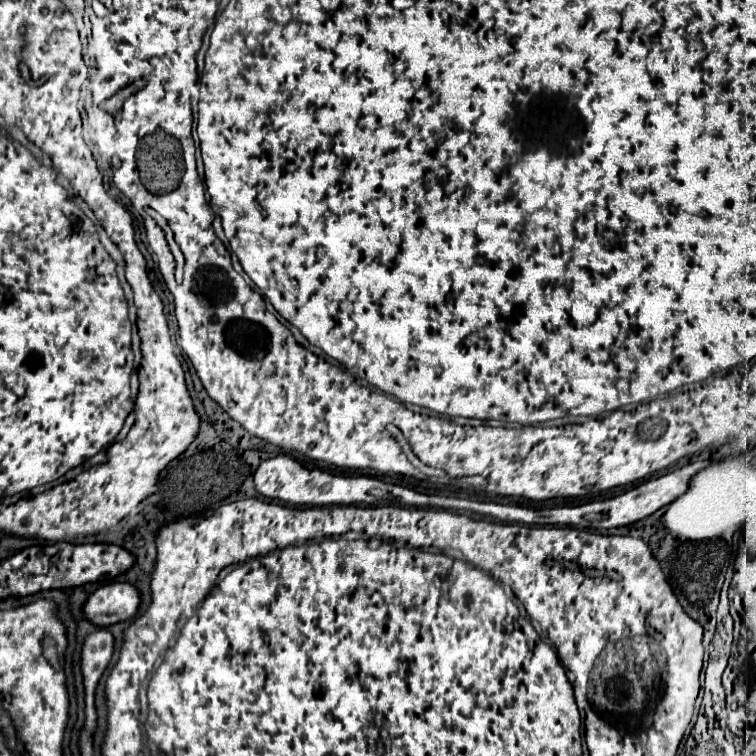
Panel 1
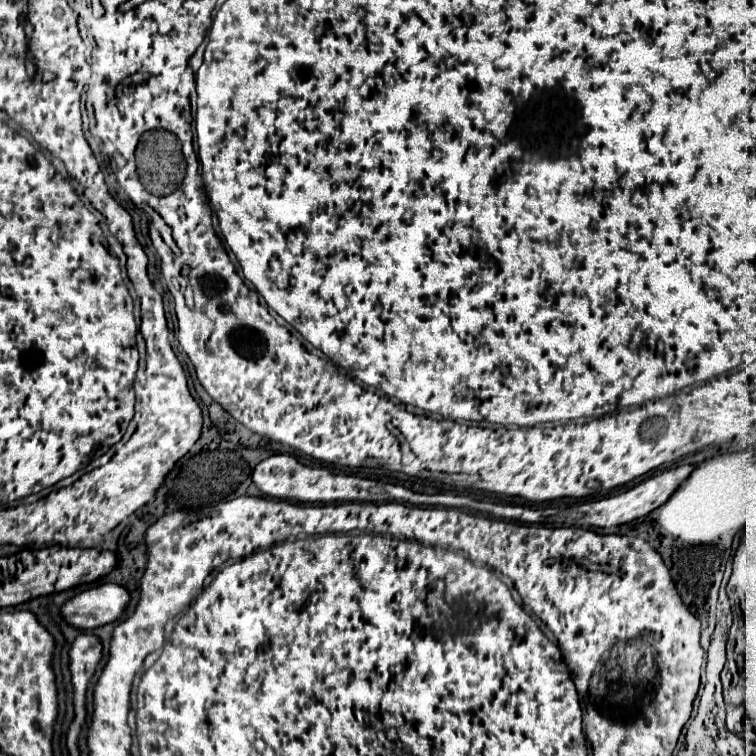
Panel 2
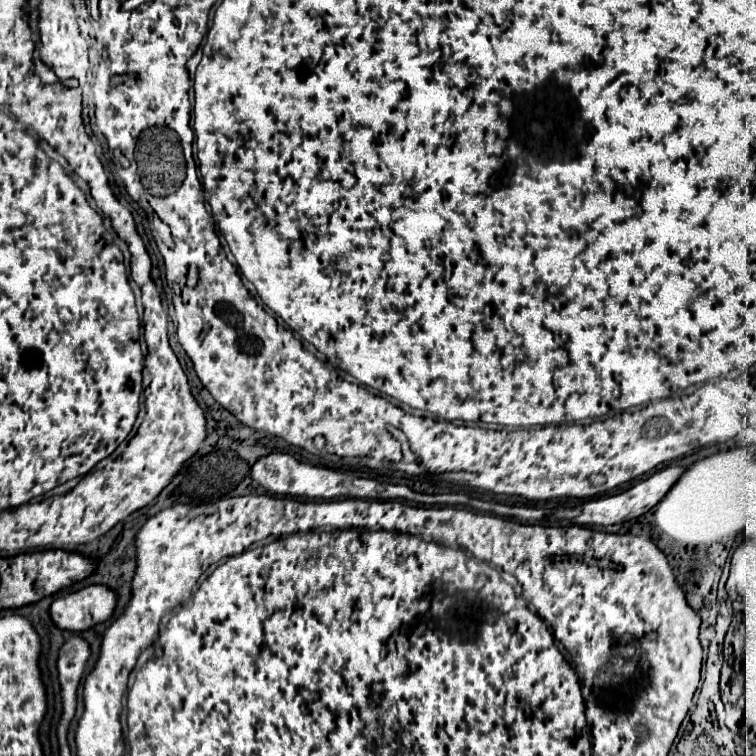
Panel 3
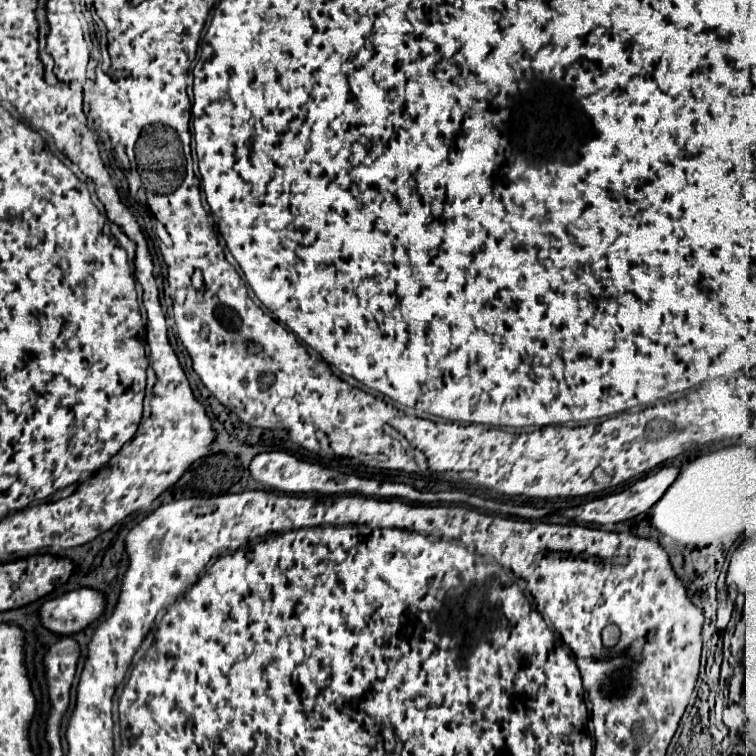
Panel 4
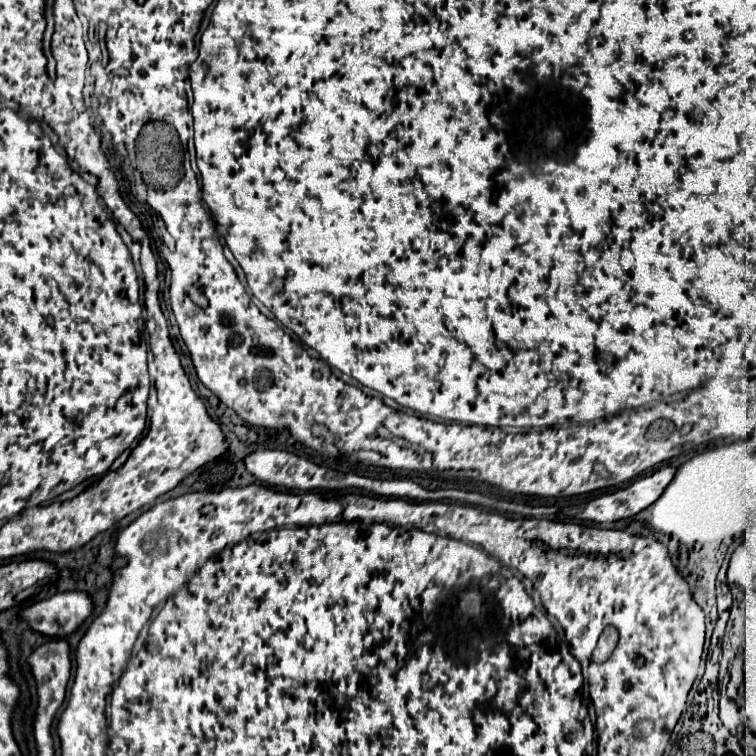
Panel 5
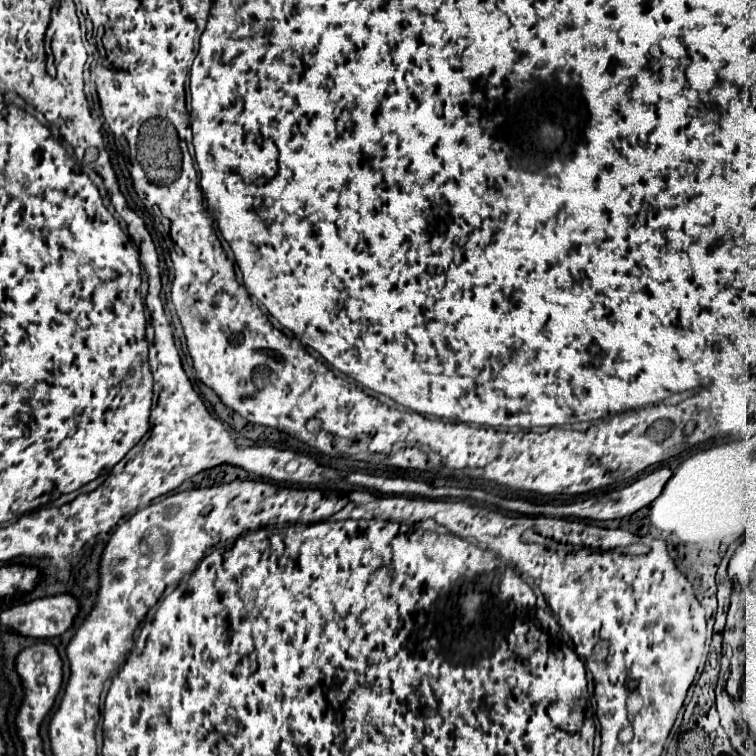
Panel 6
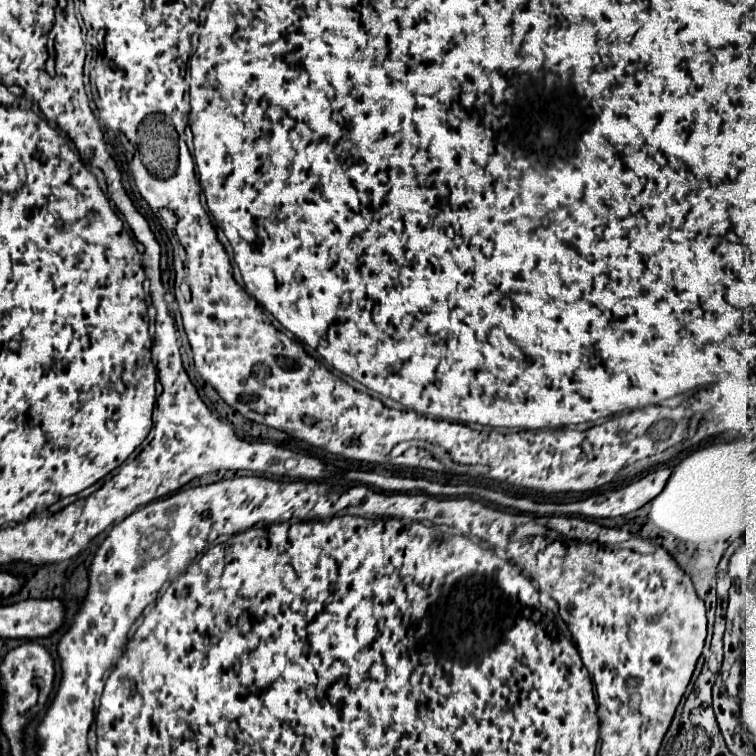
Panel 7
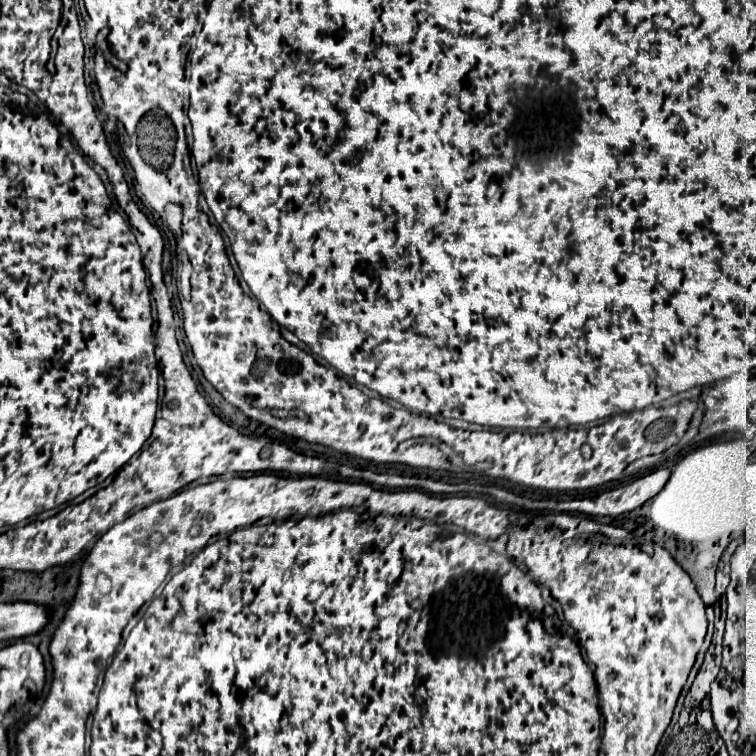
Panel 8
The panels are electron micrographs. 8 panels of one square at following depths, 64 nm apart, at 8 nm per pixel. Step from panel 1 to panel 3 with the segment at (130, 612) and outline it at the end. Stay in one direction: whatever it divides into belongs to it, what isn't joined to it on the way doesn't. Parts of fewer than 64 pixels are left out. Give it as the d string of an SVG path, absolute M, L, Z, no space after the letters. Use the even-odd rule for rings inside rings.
M104 584L86 586L66 598L58 598L50 606L50 616L58 628L82 632L110 620L116 604L118 594L112 588Z

